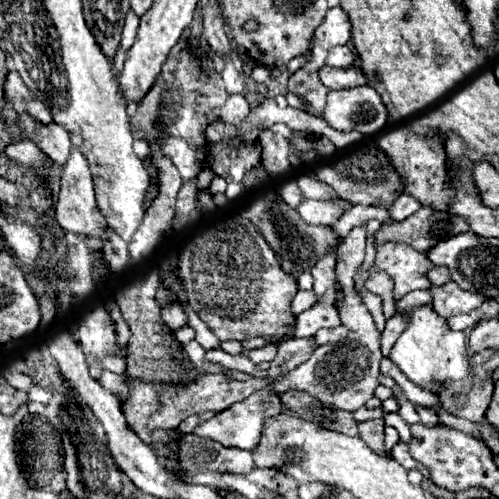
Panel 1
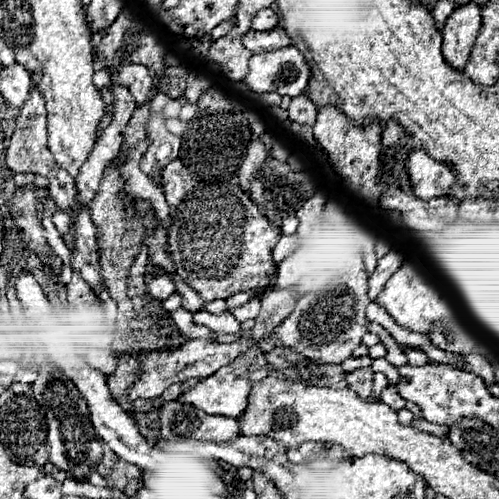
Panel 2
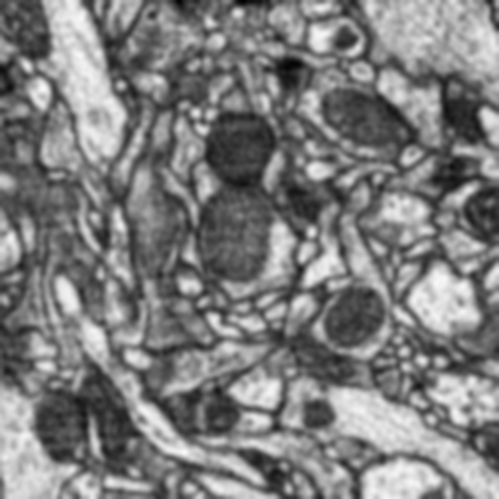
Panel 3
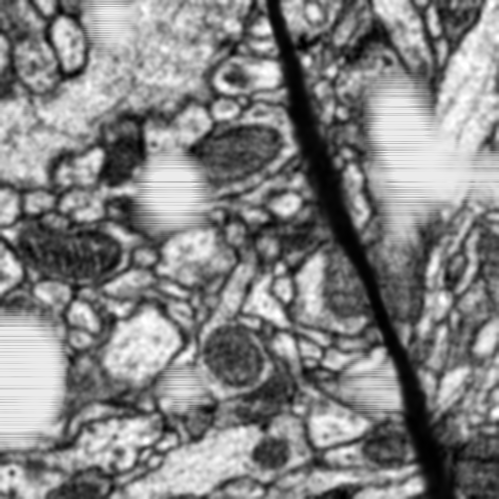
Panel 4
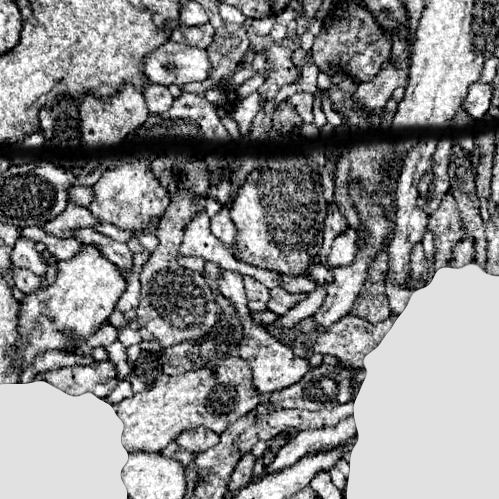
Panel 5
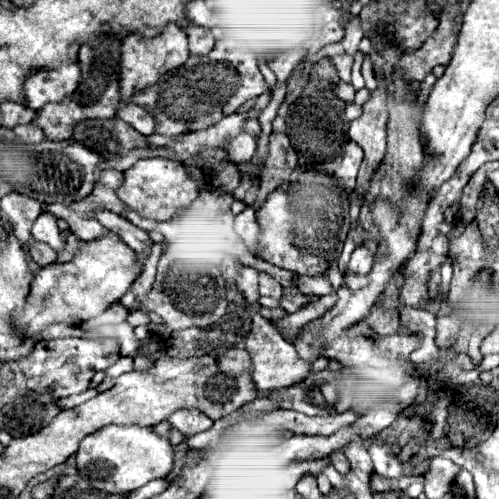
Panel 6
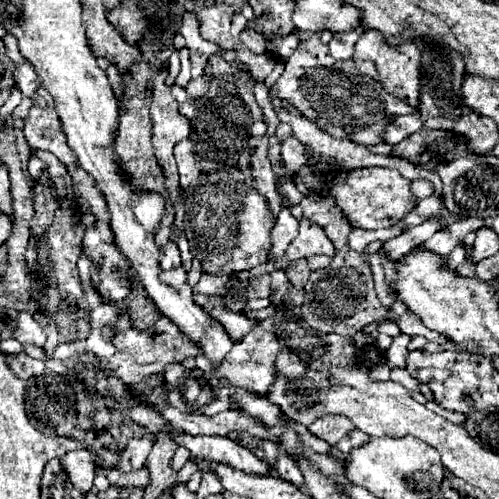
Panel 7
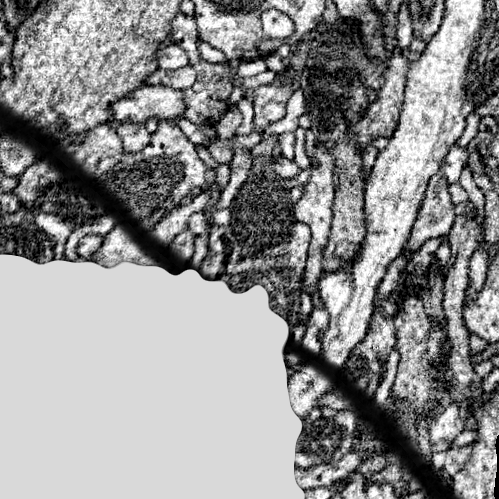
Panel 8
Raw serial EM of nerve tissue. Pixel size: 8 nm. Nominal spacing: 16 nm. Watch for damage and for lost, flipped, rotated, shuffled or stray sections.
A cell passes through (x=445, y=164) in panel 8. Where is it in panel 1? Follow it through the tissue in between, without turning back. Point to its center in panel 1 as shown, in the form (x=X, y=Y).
(x=54, y=142)

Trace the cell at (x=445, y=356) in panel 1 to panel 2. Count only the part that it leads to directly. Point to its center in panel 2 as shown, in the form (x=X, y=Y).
(x=425, y=297)

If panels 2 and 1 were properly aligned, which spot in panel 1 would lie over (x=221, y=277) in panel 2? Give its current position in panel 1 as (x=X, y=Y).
(x=236, y=318)

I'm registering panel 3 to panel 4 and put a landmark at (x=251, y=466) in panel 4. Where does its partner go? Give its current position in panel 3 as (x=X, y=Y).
(x=337, y=426)

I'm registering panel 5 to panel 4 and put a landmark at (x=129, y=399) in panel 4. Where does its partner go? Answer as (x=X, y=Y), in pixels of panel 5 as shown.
(x=79, y=346)

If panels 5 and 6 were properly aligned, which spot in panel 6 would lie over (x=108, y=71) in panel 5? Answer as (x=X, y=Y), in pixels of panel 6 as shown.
(x=155, y=15)

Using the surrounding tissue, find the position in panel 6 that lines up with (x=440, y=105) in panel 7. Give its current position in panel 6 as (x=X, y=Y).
(x=99, y=92)

